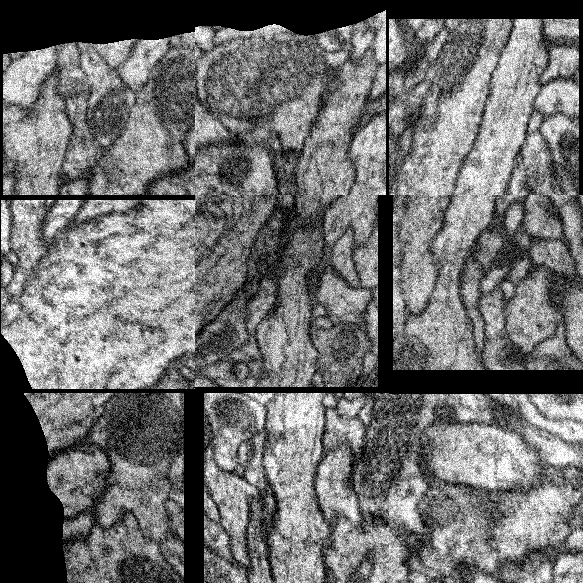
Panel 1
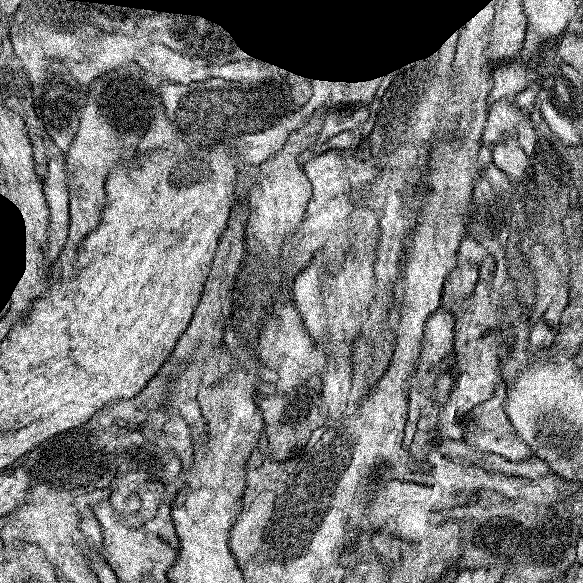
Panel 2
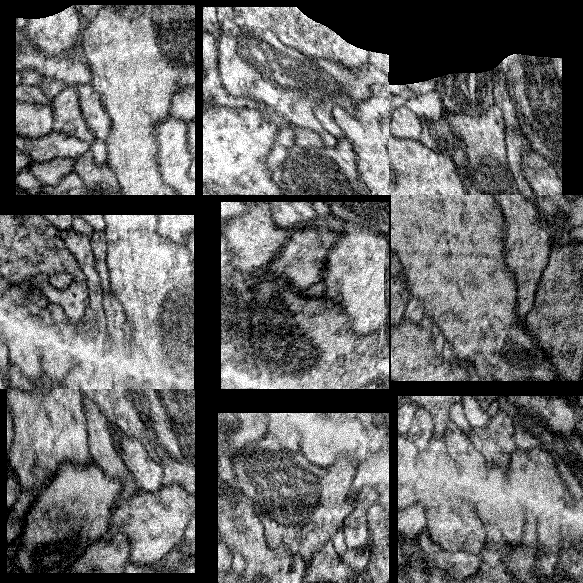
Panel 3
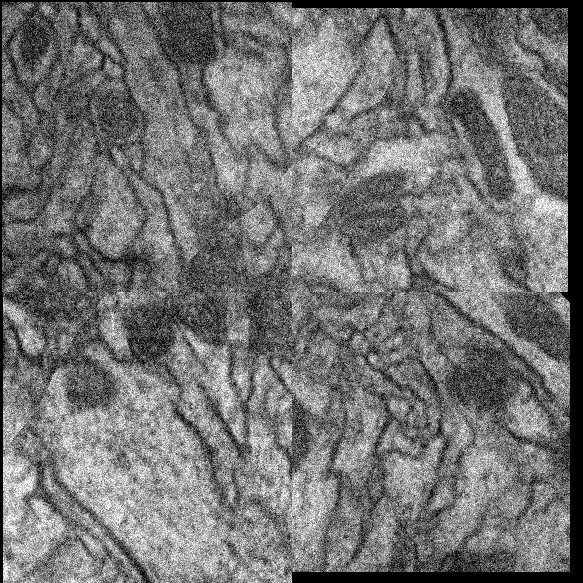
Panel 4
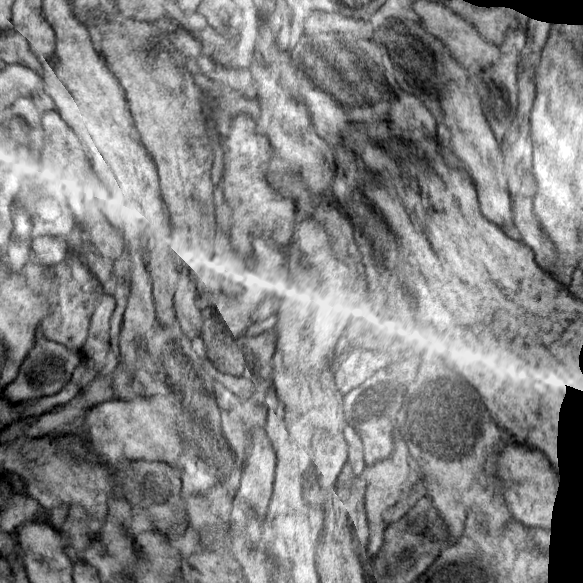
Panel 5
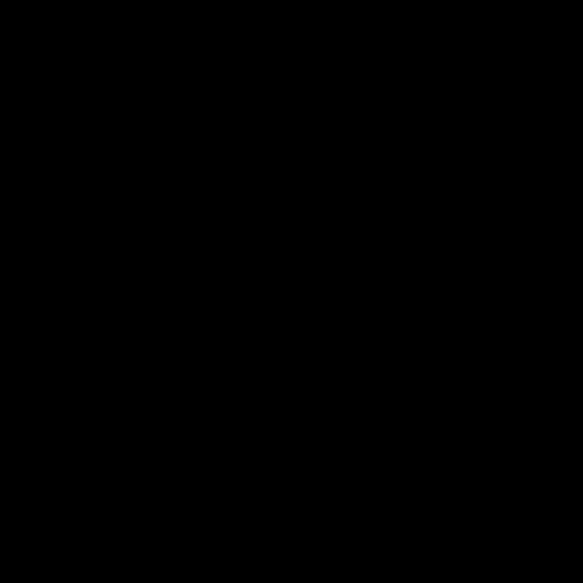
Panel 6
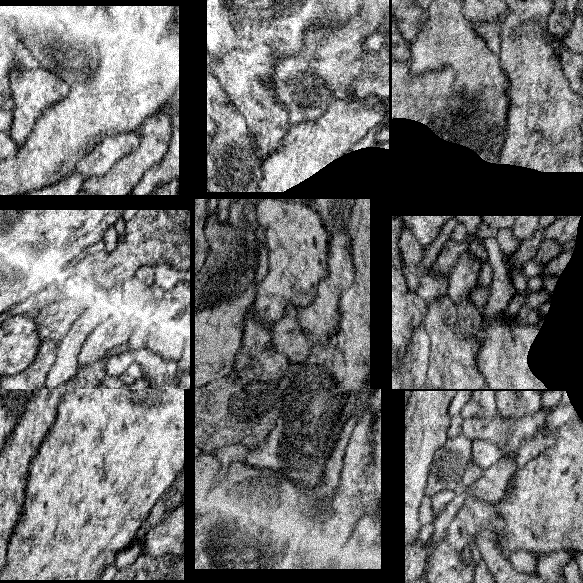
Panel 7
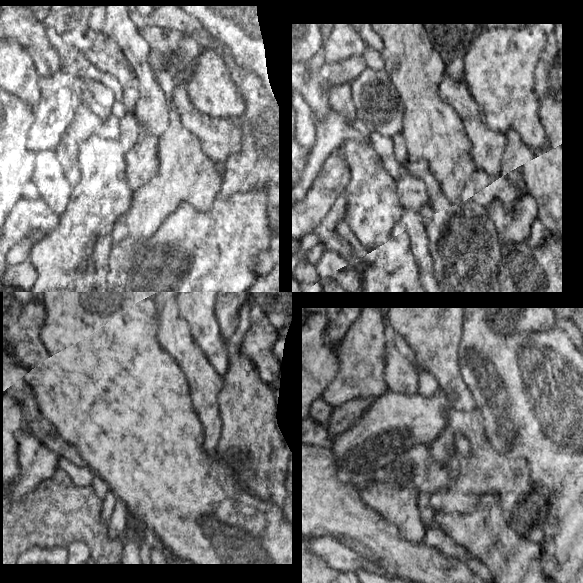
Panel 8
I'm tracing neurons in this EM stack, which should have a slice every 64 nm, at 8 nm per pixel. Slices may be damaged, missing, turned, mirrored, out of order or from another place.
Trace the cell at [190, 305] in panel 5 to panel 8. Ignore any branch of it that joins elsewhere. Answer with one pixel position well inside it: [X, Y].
[513, 227]

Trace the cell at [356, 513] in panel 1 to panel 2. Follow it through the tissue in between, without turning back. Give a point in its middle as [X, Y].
[246, 539]

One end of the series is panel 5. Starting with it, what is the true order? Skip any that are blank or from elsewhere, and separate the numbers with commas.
5, 1, 2, 4, 8, 7, 3

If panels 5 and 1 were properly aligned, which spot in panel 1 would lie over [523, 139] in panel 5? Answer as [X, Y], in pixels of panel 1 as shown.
[76, 146]

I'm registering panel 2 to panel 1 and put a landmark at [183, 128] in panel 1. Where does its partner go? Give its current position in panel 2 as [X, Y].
[135, 134]

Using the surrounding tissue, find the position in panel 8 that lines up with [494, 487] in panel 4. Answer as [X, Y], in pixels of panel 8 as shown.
[188, 166]

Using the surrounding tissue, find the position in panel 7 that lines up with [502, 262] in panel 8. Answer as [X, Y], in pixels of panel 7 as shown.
[276, 398]

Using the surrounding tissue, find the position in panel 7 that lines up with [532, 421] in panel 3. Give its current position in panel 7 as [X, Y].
[25, 296]

